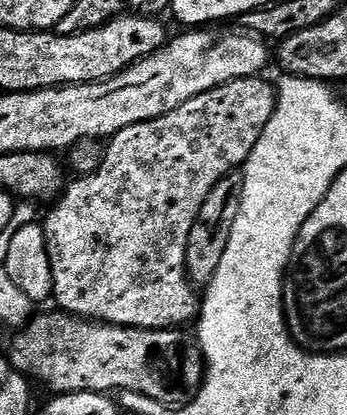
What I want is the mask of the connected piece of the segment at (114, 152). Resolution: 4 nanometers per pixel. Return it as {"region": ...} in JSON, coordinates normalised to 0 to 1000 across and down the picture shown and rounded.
{"region":[[[764,186],[680,190],[654,205],[608,214],[597,224],[516,253],[516,263],[504,263],[470,282],[392,296],[366,311],[354,311],[340,325],[323,328],[300,357],[300,373],[280,412],[213,429],[213,441],[202,451],[196,443],[184,453],[182,467],[161,482],[167,489],[144,504],[141,520],[124,528],[135,610],[153,660],[150,718],[164,720],[161,737],[202,759],[231,759],[236,769],[329,778],[346,788],[409,788],[412,793],[470,798],[522,793],[553,781],[573,759],[573,711],[559,684],[548,680],[533,648],[539,571],[550,571],[550,542],[562,542],[562,523],[573,523],[573,504],[585,504],[585,484],[597,484],[597,465],[608,465],[608,455],[620,455],[620,446],[631,446],[631,436],[643,436],[643,427],[669,422],[686,407],[703,405],[709,388],[718,386],[718,371],[735,359],[741,333],[769,301],[769,292],[781,292],[795,260],[798,214],[784,198],[775,202]]]}

